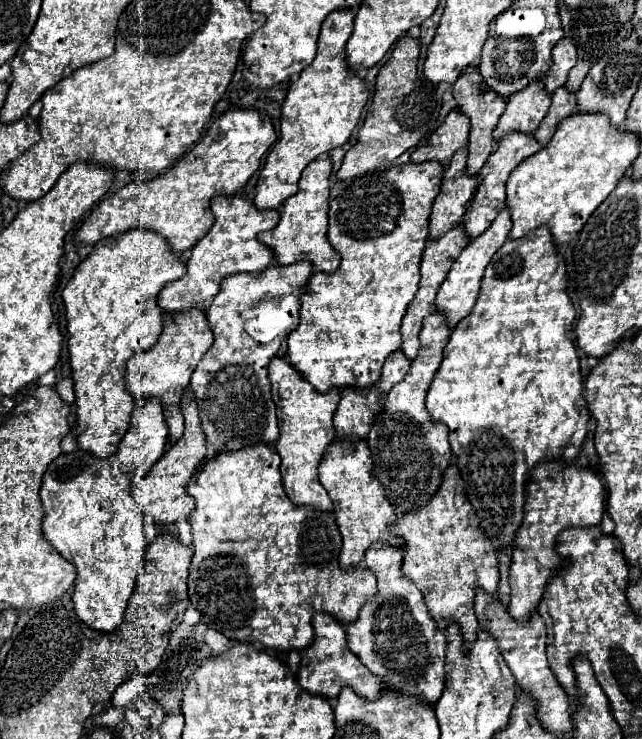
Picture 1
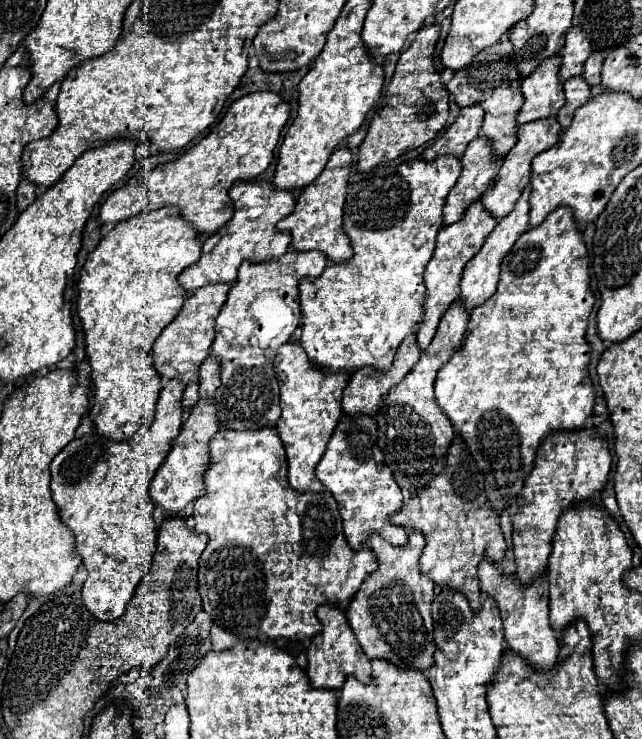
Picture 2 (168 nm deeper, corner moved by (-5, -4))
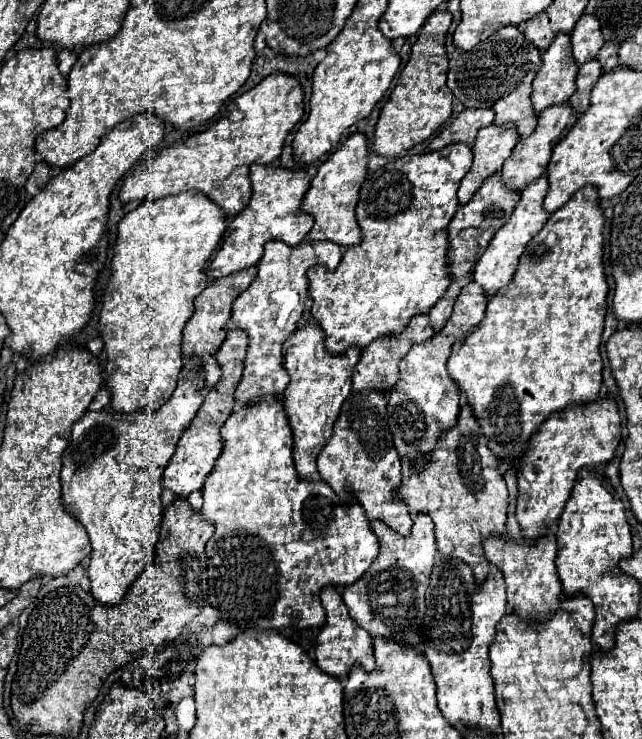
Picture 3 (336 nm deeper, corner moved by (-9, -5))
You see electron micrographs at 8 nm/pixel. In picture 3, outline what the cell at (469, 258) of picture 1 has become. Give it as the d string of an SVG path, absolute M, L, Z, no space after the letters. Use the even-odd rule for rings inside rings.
M546 174L542 178L530 182L530 186L526 186L526 190L522 190L522 198L520 198L512 218L496 232L496 236L488 244L488 250L478 260L476 270L474 270L474 280L486 290L488 296L494 296L496 290L500 290L502 286L506 286L512 280L526 244L542 230L542 224L546 224L546 220L550 218L550 214L542 206L542 200L544 200L546 192L548 192Z

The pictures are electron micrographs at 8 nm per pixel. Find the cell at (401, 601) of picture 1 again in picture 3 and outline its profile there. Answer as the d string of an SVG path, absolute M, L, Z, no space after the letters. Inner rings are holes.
M418 514L408 536L396 534L390 526L384 526L384 522L378 520L370 522L370 530L376 534L380 544L378 558L372 562L370 570L354 582L354 586L346 586L342 590L342 598L350 610L350 616L372 636L400 638L414 650L422 652L418 628L426 612L424 592L428 588L434 556L438 552L432 532L432 518L428 514Z

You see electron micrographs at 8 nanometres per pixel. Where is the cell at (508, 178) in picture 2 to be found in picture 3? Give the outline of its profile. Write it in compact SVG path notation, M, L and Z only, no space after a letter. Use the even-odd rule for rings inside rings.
M570 102L554 104L554 106L548 106L546 110L542 110L538 114L536 130L528 138L520 138L518 144L514 146L512 154L506 158L506 162L502 166L502 182L512 190L522 190L526 184L540 178L546 172L546 166L550 162L550 154L552 154L554 146L566 136L572 122L574 122L574 114L572 114Z

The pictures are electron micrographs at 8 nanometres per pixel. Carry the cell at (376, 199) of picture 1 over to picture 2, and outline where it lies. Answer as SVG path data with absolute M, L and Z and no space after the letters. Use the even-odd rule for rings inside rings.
M438 157L430 163L414 159L400 165L380 165L366 173L352 171L344 203L344 233L350 237L354 257L342 265L326 267L316 279L306 277L300 281L300 345L320 371L354 373L362 367L378 371L390 369L398 345L418 333L426 293L422 273L436 247L436 233L442 227L442 207L446 195L458 181L460 169L460 159Z

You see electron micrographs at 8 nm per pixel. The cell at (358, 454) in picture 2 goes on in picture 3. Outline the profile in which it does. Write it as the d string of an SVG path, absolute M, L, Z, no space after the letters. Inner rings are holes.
M352 390L342 404L330 440L318 454L318 470L340 498L346 496L346 484L352 488L368 518L378 518L390 524L392 530L406 536L412 526L408 506L398 498L400 458L394 450L394 438L386 426L386 390Z

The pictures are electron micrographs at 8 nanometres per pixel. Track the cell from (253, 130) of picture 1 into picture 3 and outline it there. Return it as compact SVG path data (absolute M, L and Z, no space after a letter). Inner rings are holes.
M274 72L266 76L252 90L234 98L224 116L210 128L196 132L176 144L164 148L156 160L147 168L143 164L136 167L124 180L120 190L122 202L162 198L170 194L180 194L186 190L200 190L210 196L212 202L222 206L226 214L242 212L252 194L250 166L252 164L272 164L282 154L282 146L290 130L300 122L304 114L304 90L298 78Z

